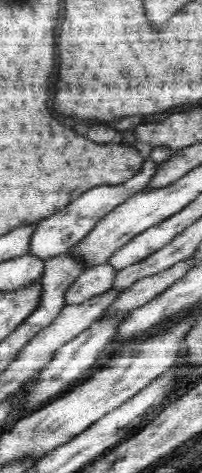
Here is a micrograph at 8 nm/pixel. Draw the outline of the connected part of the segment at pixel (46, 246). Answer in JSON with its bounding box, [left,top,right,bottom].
[28,147,178,263]

